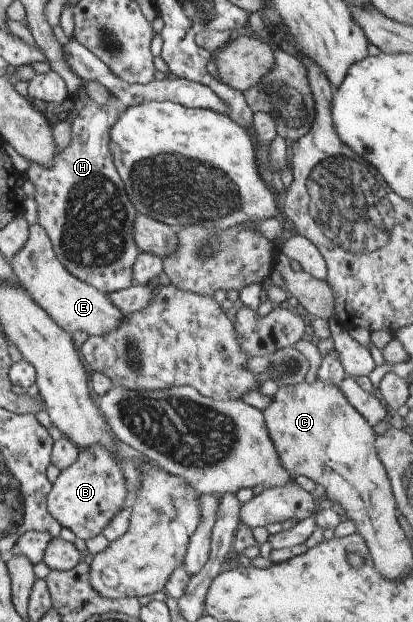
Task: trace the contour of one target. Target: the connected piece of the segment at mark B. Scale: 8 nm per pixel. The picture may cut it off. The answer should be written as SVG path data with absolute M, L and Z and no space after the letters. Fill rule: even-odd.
M92 445L79 449L76 460L60 471L51 483L45 505L62 527L70 529L76 539L85 541L99 535L111 518L124 508L126 493L125 478L117 460L108 449Z

